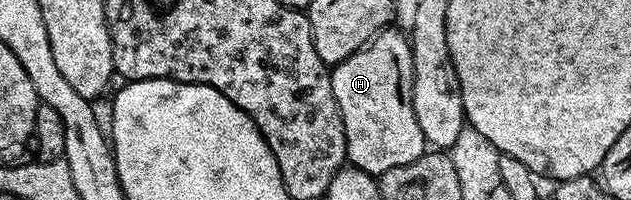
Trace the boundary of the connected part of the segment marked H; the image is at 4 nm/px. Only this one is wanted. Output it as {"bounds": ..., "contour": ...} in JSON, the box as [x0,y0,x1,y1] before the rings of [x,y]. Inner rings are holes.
{"bounds":[331,28,427,175],"contour":[[[393,28],[382,29],[363,48],[332,66],[331,69],[331,91],[335,95],[335,103],[343,119],[345,155],[348,164],[352,168],[374,175],[391,171],[391,167],[403,167],[403,163],[411,163],[427,152],[427,142],[419,127],[419,119],[415,119],[413,60],[409,38],[402,30],[400,33]]]}

